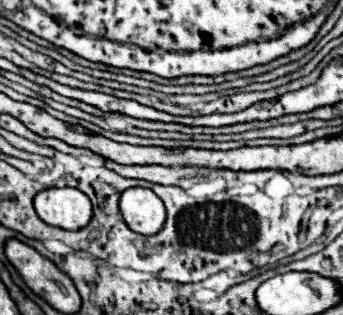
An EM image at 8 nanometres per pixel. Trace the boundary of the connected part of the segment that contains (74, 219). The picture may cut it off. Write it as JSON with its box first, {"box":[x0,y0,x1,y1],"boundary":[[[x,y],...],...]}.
{"box":[35,188,93,230],"boundary":[[[47,188],[35,196],[39,218],[63,230],[79,230],[89,224],[93,210],[91,200],[77,188]]]}

